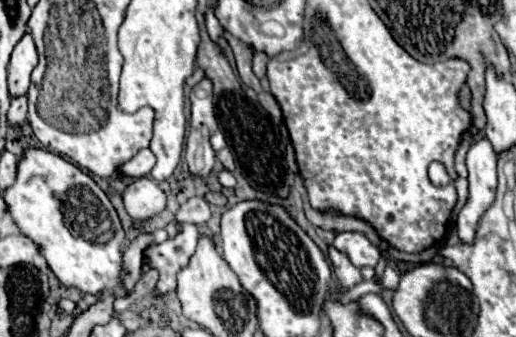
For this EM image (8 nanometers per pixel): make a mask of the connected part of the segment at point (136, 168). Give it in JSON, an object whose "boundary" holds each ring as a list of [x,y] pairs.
{"boundary":[[[142,149],[142,151],[138,151],[138,155],[134,155],[130,161],[118,165],[118,173],[120,173],[120,175],[134,177],[134,179],[146,177],[146,175],[152,171],[154,161],[156,161],[156,159],[154,159],[152,151],[150,151],[150,149]]]}

